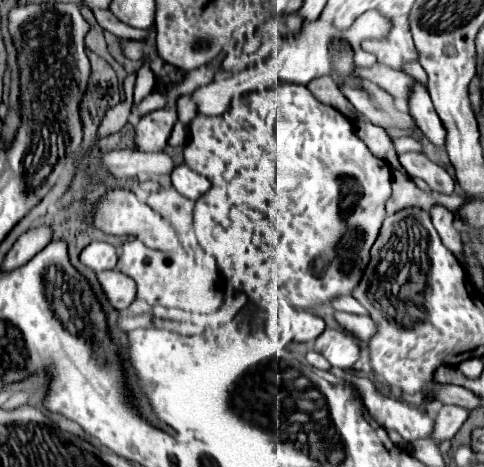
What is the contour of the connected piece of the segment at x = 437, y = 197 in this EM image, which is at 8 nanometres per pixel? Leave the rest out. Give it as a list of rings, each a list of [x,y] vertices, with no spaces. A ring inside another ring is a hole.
[[[396,180],[394,182],[394,190],[392,190],[392,200],[388,204],[388,214],[398,212],[400,208],[406,206],[422,206],[422,208],[430,208],[434,204],[442,204],[452,212],[458,212],[458,206],[464,202],[464,196],[456,196],[456,194],[436,194],[436,192],[424,192],[420,190],[414,182],[408,180]]]

